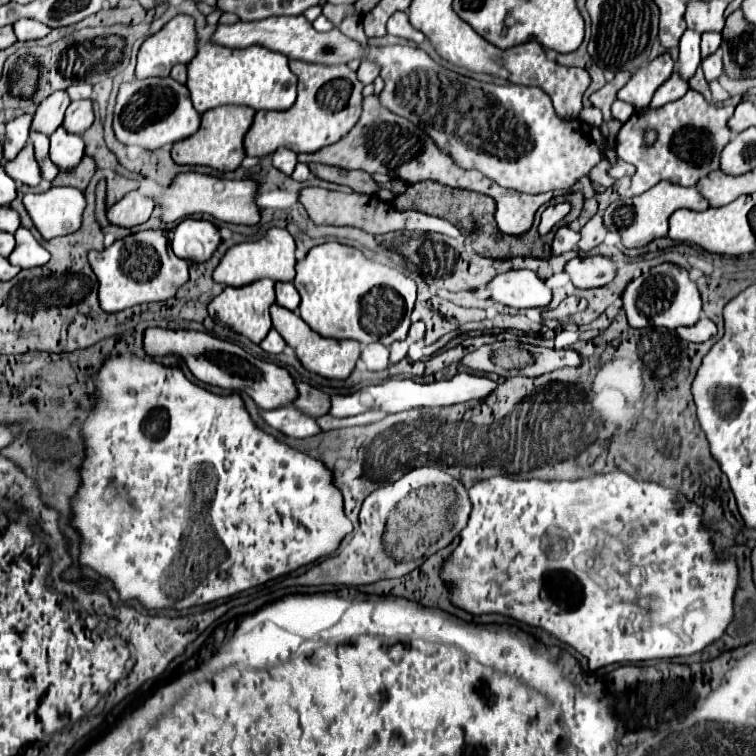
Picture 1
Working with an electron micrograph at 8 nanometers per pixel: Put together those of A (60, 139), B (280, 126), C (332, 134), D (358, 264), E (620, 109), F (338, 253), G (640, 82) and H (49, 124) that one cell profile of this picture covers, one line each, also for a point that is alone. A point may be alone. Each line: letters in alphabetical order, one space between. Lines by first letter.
A
B C
D F
E
G
H

